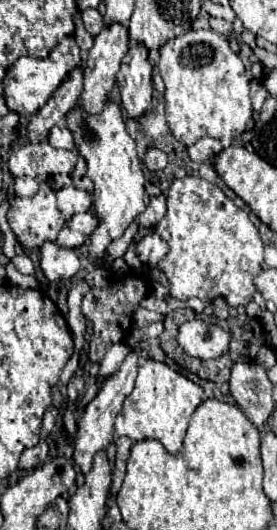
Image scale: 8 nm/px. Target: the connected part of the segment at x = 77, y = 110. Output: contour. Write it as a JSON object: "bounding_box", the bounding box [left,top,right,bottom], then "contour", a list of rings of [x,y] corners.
{"bounding_box":[65,99,145,267],"contour":[[[107,99],[103,111],[97,115],[91,115],[81,105],[75,105],[73,109],[67,111],[65,123],[67,123],[67,129],[75,137],[79,155],[87,163],[87,177],[95,185],[93,209],[99,219],[99,225],[93,231],[91,243],[87,249],[89,249],[89,259],[95,265],[103,267],[103,257],[107,255],[107,245],[113,239],[121,237],[123,231],[133,223],[133,219],[145,209],[143,167],[137,157],[135,141],[131,139],[131,135],[125,129],[121,105],[117,105],[113,99]]]}

